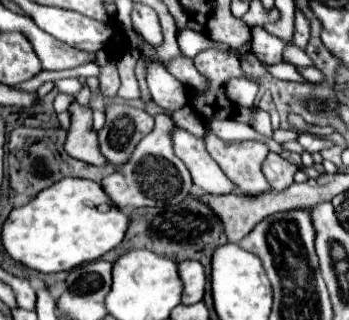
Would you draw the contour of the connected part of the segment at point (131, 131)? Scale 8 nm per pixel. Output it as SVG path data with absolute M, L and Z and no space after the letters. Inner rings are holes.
M108 103L106 123L98 131L100 153L114 165L122 165L132 155L136 143L154 129L154 117L128 103Z

